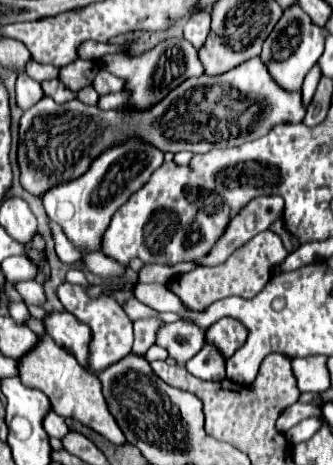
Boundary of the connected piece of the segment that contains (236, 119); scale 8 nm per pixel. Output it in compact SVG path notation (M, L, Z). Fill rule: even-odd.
M252 58L220 76L190 78L146 112L104 112L96 106L86 106L80 100L56 104L52 98L44 96L38 104L28 108L20 120L20 182L30 194L42 196L48 186L58 186L60 182L84 174L92 158L104 148L124 142L124 138L130 138L132 134L138 134L166 152L190 150L196 154L258 140L278 122L302 122L304 114L306 106L302 104L302 92L286 92L280 88L260 58ZM254 98L268 98L268 104L260 104Z

